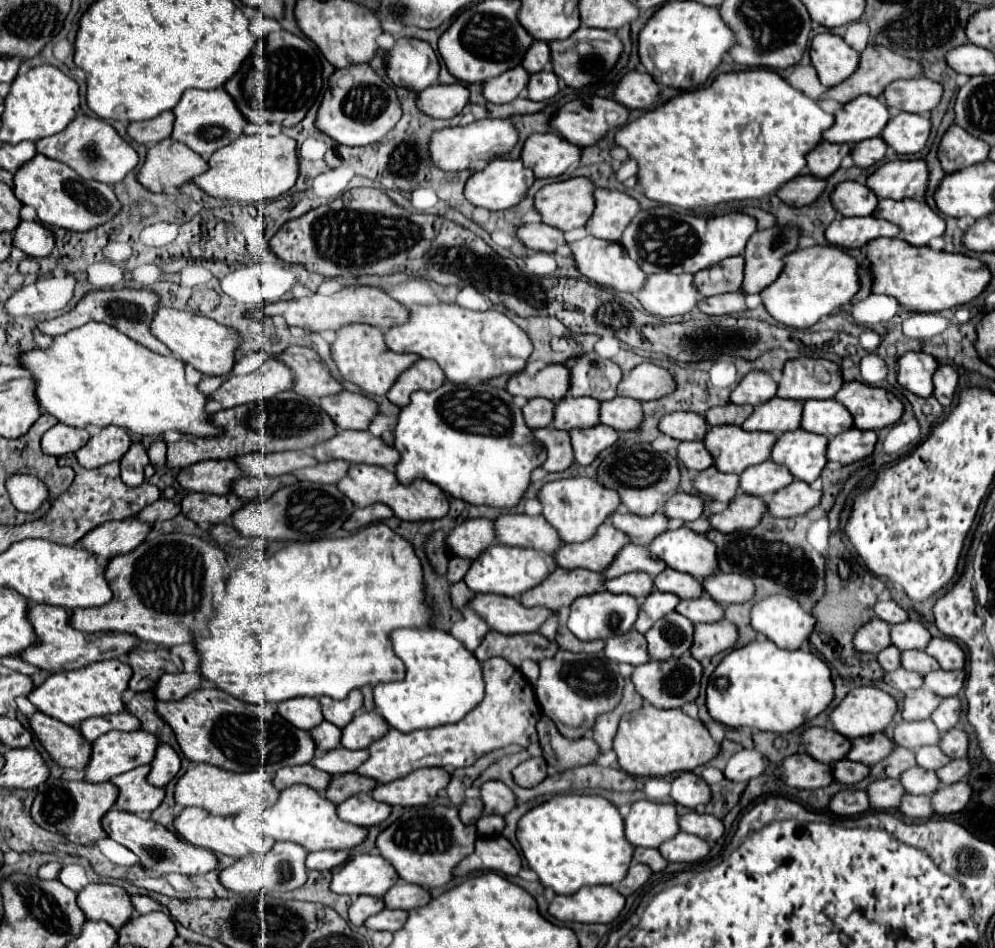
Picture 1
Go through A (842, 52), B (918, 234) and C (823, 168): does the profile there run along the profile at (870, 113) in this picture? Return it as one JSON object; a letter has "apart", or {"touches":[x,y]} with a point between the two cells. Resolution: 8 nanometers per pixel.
{"A":"apart","B":"apart","C":{"touches":[838,143]}}

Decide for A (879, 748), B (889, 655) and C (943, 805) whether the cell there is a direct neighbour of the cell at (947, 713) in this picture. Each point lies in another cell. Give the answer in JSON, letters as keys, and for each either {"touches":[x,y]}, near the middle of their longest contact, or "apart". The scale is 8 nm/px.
{"A":"apart","B":"apart","C":"apart"}

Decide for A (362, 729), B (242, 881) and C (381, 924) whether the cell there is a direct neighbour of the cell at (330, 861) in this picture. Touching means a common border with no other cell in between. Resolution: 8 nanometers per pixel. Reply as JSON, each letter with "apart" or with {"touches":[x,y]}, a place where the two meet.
{"A":"apart","B":{"touches":[305,861]},"C":"apart"}

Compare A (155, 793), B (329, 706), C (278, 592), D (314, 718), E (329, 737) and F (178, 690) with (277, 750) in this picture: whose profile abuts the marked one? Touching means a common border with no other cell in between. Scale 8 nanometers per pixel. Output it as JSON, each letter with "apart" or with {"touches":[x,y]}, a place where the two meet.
{"A":"apart","B":"apart","C":{"touches":[239,698]},"D":{"touches":[288,720]},"E":{"touches":[312,740]},"F":{"touches":[182,697]}}

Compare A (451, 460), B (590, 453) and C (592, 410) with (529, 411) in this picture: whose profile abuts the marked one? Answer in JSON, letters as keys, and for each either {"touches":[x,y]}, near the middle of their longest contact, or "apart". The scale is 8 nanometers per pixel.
{"A":{"touches":[524,420]},"B":"apart","C":{"touches":[552,413]}}

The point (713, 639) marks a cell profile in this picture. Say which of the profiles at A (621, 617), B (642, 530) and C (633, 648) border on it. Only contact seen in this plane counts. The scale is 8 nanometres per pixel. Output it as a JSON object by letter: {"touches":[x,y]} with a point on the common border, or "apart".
{"A":"apart","B":"apart","C":"apart"}

